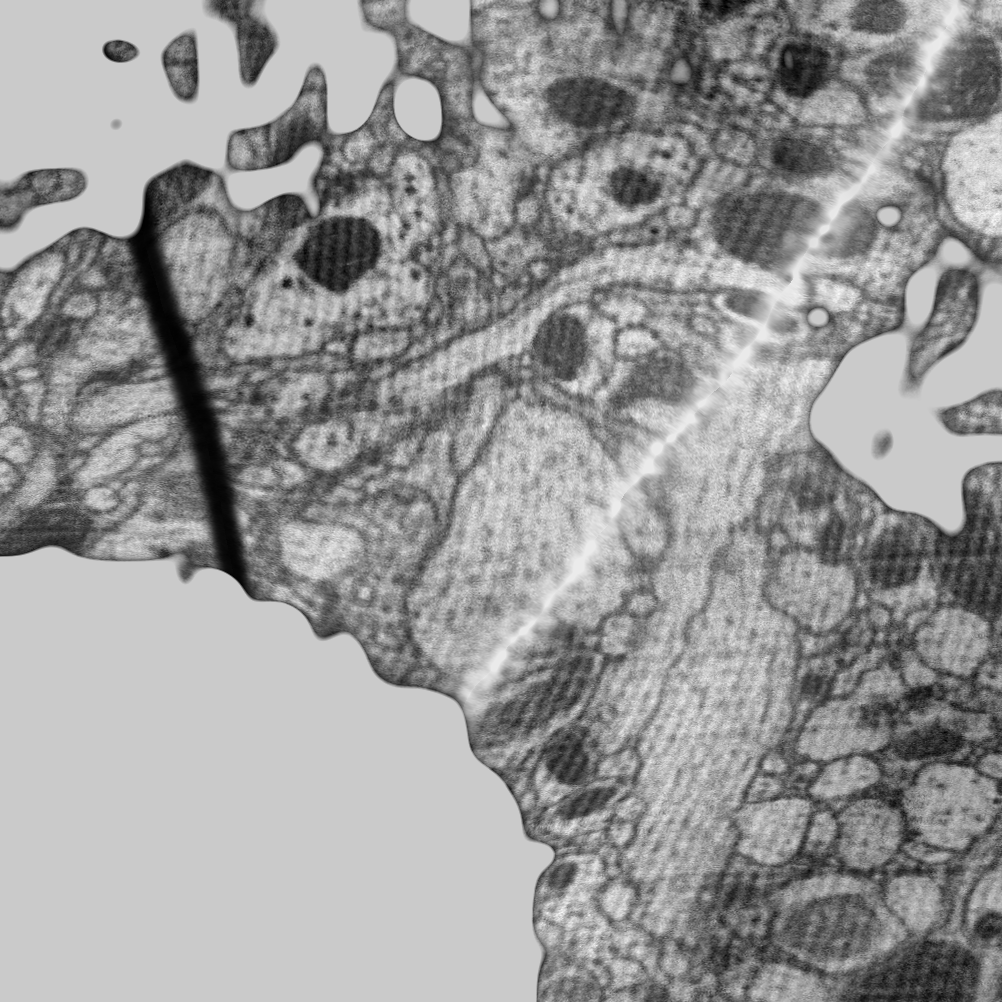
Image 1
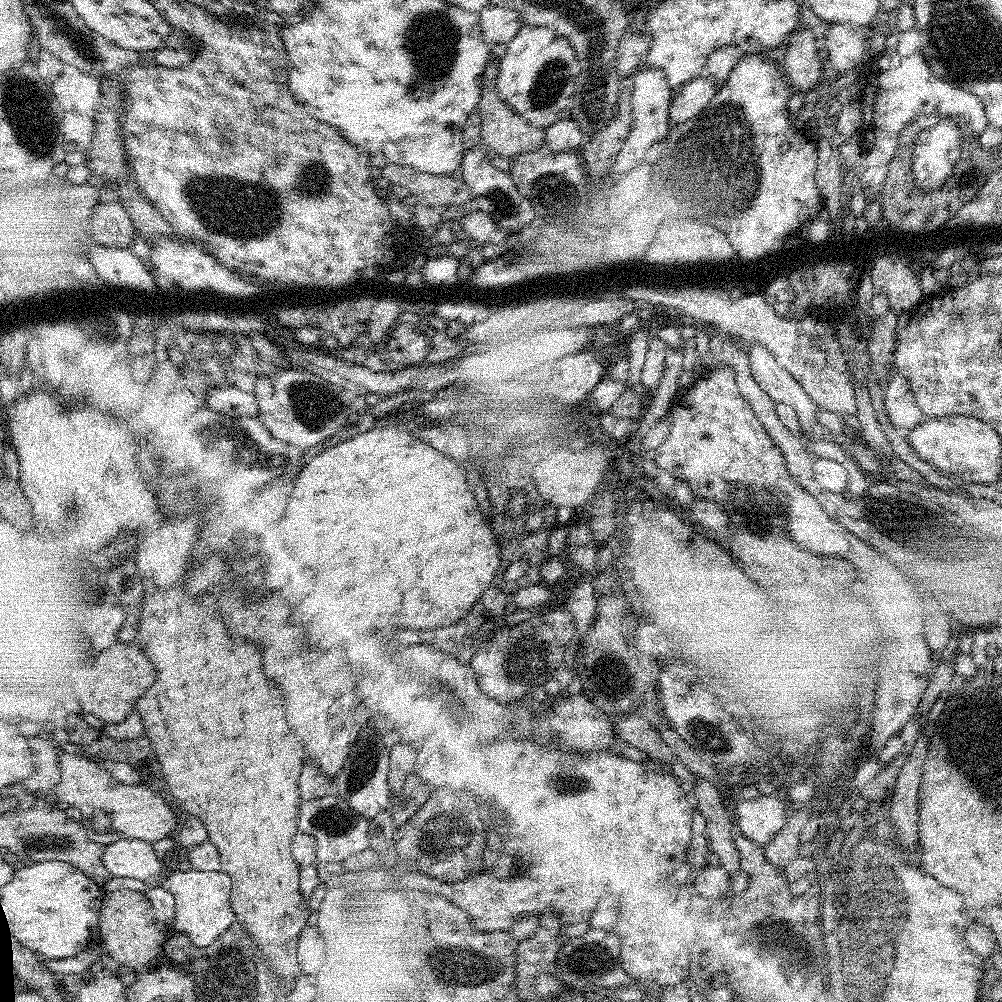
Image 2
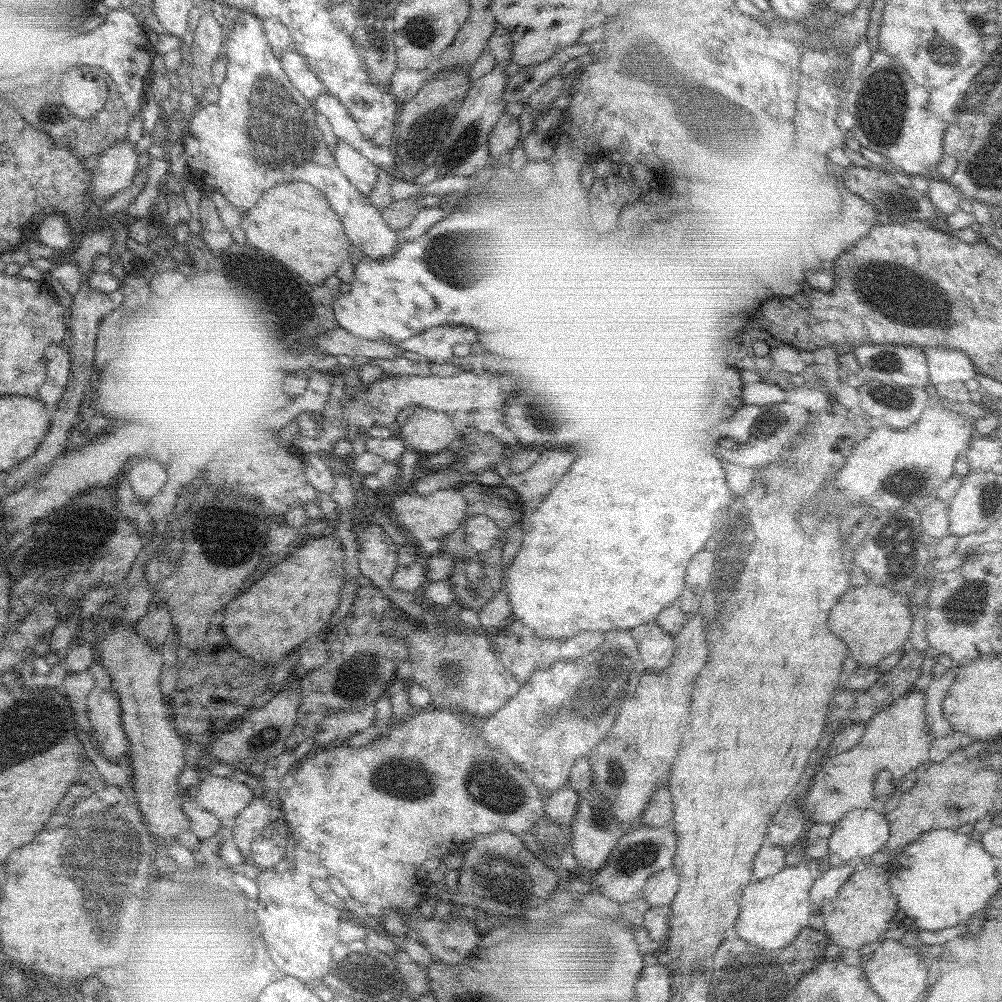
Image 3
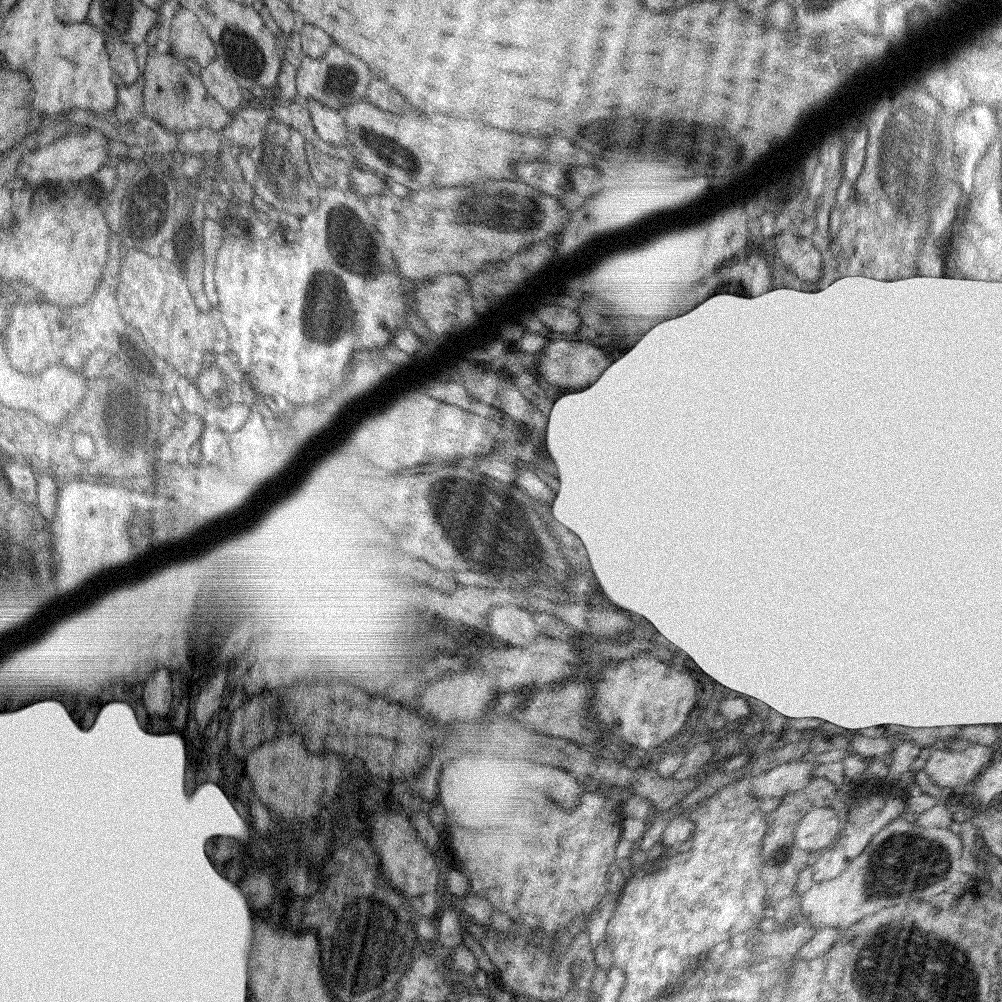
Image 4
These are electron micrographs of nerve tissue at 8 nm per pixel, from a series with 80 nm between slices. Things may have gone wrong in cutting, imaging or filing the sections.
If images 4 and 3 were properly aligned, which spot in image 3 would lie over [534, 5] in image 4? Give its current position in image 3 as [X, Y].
[807, 704]

